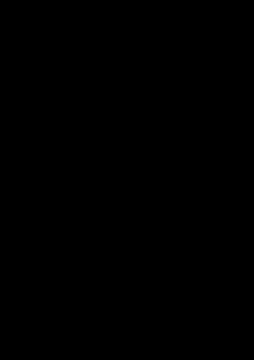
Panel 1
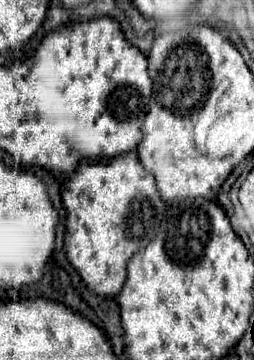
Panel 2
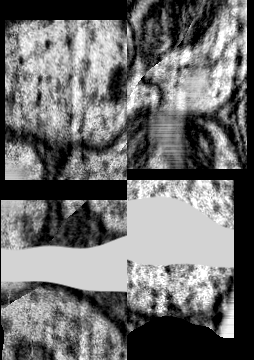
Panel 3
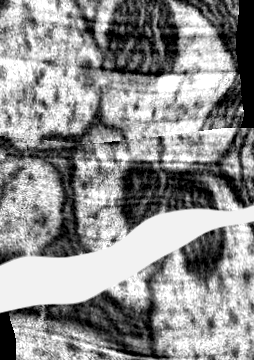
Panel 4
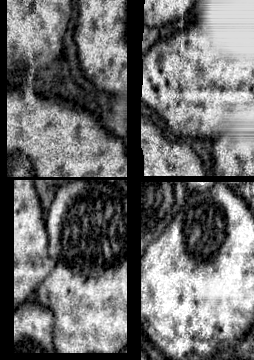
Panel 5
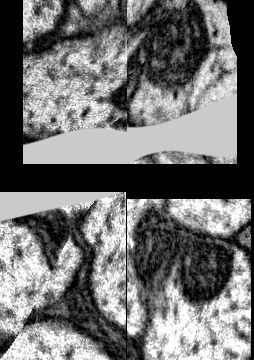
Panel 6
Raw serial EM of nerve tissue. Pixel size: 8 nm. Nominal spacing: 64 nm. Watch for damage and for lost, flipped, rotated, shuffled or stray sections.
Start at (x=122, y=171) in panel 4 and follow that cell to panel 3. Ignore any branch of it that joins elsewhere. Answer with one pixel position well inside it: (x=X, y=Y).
(x=126, y=159)

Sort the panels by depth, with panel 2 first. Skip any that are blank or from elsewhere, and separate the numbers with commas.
2, 6, 3, 4, 5

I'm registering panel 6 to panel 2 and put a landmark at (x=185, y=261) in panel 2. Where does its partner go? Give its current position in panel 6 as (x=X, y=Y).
(x=203, y=294)

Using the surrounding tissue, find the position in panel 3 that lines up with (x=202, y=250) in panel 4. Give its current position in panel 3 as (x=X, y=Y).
(x=185, y=157)

